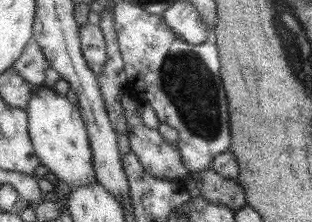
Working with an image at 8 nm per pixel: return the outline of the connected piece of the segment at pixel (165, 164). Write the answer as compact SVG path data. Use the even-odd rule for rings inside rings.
M122 93L119 104L126 119L130 151L136 155L141 167L159 179L182 181L188 177L175 144L167 143L157 130L147 128L141 121L138 101Z

